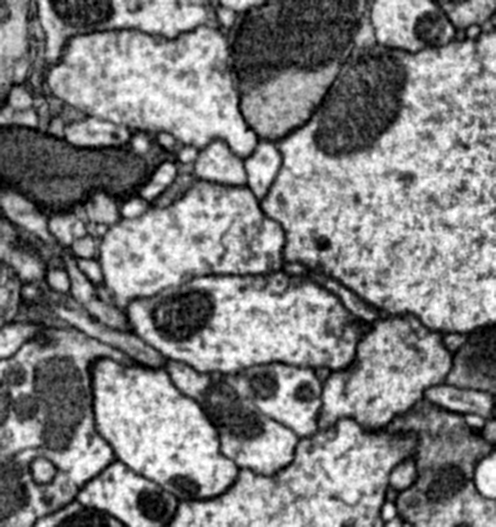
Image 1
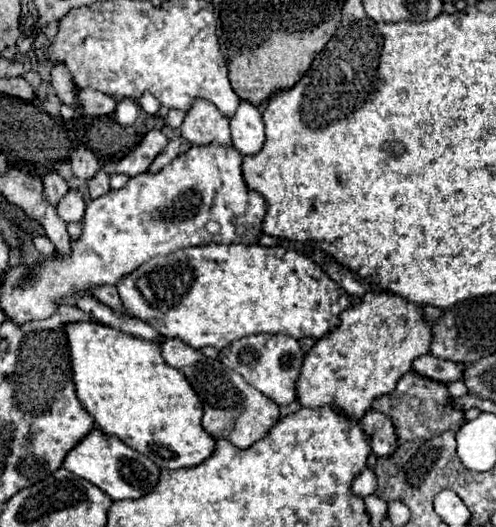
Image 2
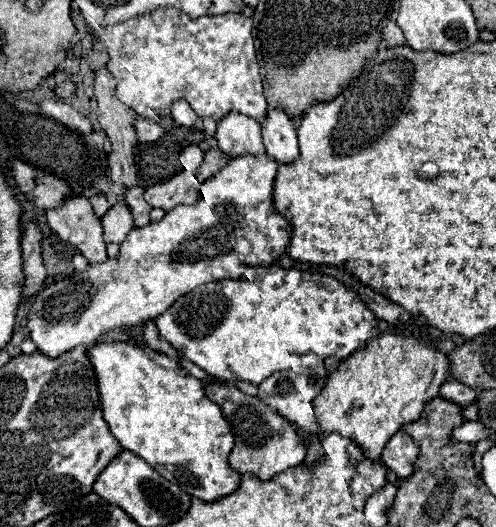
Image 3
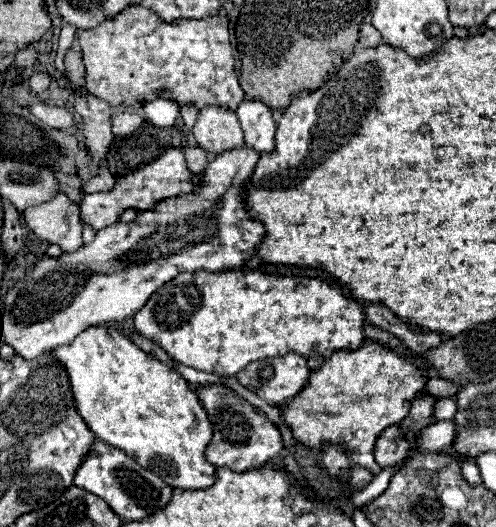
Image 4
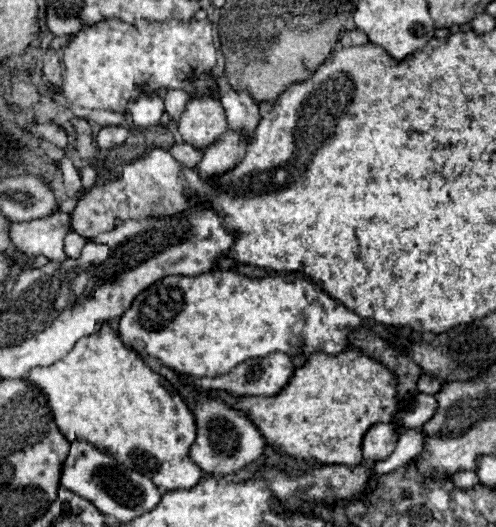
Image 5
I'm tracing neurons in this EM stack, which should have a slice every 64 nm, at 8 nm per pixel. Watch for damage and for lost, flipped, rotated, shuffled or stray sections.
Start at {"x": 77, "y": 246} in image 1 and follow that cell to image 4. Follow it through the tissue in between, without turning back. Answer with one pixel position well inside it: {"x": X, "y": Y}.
{"x": 168, "y": 177}

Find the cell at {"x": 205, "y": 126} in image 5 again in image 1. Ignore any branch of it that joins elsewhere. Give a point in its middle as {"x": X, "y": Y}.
{"x": 216, "y": 164}

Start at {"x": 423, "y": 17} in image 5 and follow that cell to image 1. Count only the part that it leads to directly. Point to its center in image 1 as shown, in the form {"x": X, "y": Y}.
{"x": 405, "y": 17}

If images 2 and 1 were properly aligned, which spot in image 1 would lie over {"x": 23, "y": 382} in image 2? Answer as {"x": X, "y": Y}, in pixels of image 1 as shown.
{"x": 37, "y": 414}

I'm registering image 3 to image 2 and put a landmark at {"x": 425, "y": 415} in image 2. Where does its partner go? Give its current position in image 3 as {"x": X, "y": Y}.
{"x": 450, "y": 440}

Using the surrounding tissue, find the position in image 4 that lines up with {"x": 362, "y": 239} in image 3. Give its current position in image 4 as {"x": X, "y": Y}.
{"x": 345, "y": 237}

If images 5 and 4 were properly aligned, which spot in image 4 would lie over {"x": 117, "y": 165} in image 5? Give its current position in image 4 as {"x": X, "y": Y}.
{"x": 134, "y": 152}

